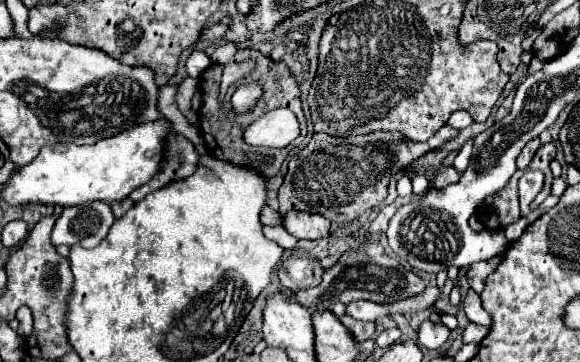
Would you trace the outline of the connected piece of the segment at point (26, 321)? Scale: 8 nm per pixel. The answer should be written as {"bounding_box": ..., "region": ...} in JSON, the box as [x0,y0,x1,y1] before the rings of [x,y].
{"bounding_box":[16,306,32,336],"region":[[[20,306],[16,318],[18,318],[18,322],[20,322],[18,334],[20,334],[20,336],[28,336],[28,334],[32,332],[32,314],[30,314],[30,308],[28,308],[28,306]]]}

